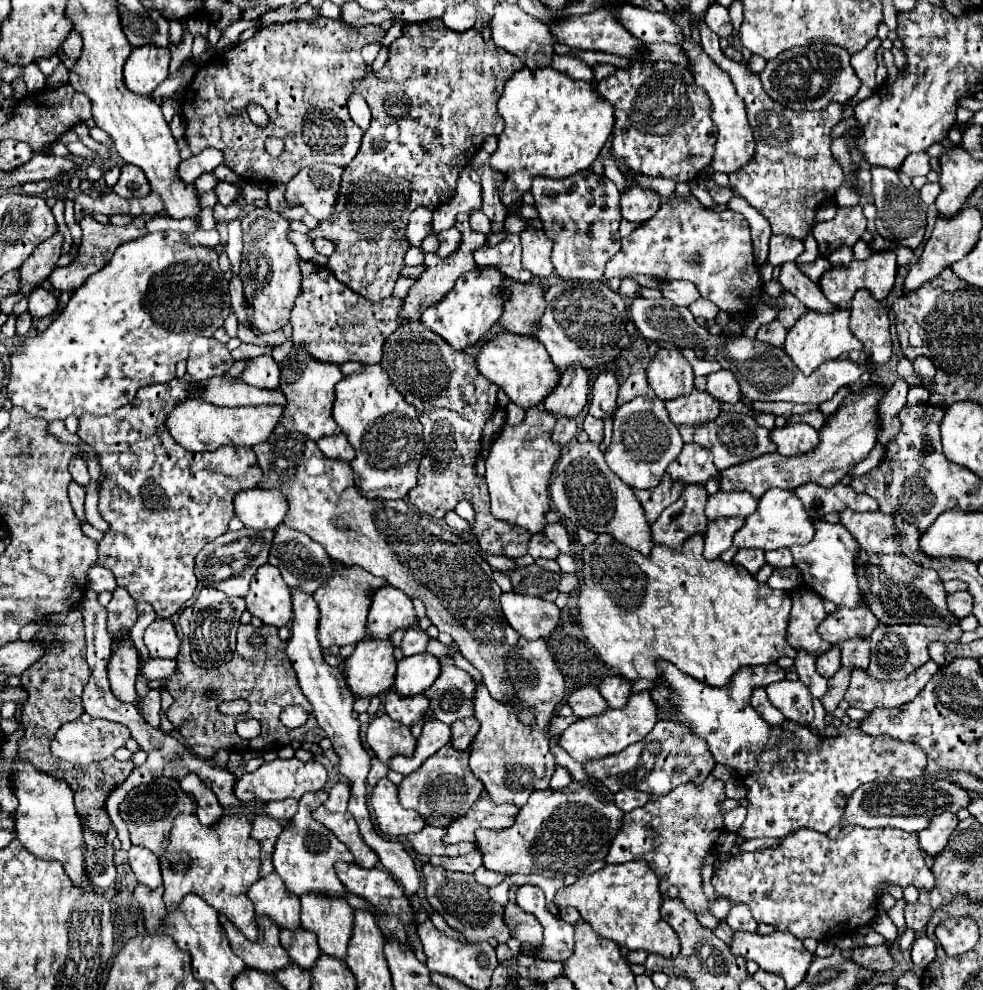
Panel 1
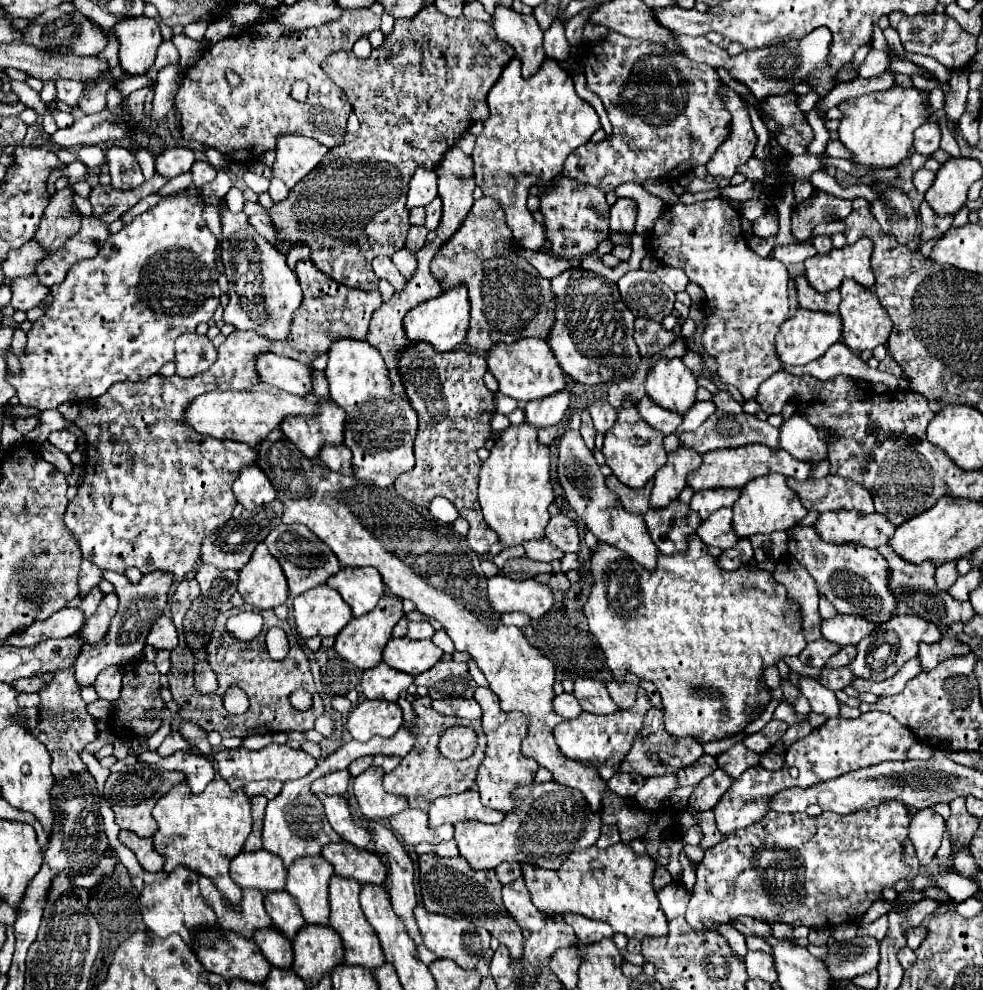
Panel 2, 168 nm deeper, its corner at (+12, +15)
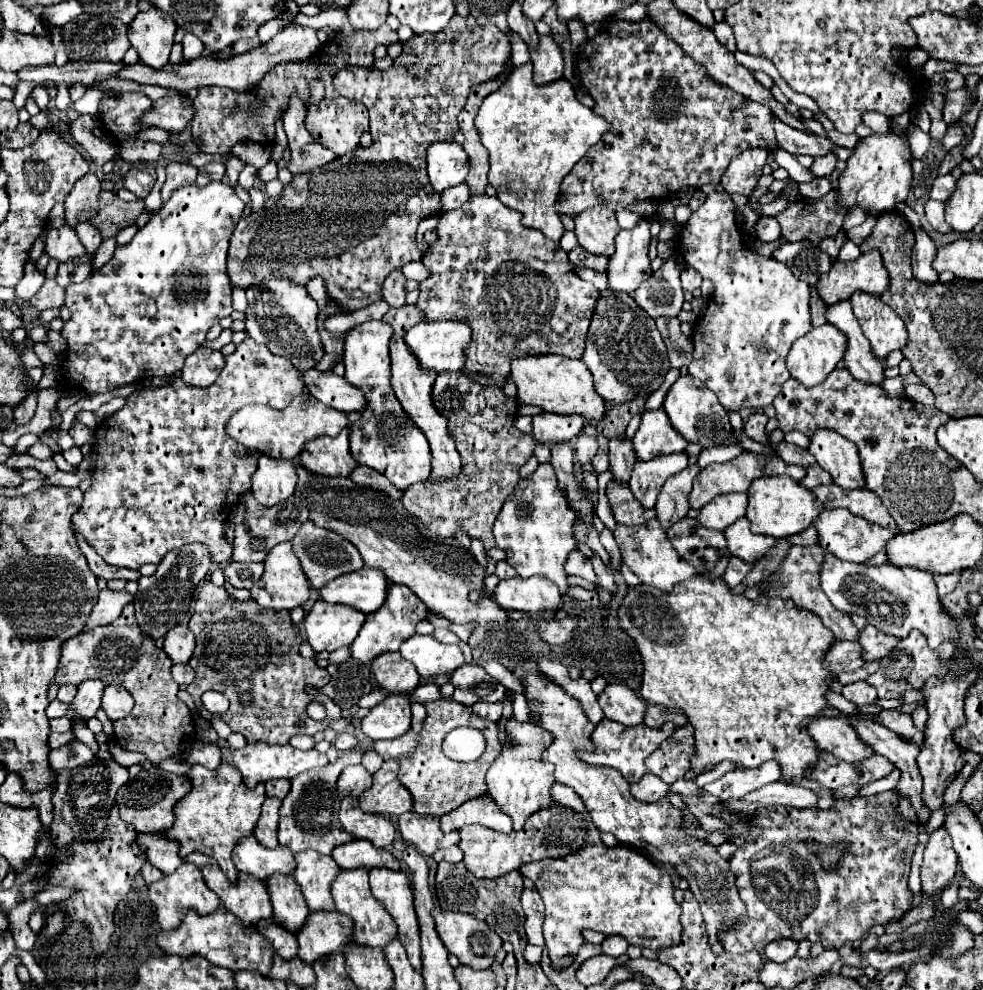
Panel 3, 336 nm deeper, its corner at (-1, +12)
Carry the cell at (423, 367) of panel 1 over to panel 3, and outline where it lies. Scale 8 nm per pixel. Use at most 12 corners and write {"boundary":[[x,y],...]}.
{"boundary":[[438,375],[432,399],[464,469],[402,503],[432,535],[494,547],[494,521],[536,443],[516,399]]}

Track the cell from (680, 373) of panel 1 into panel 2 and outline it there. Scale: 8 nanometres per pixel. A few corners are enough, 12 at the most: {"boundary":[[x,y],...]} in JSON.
{"boundary":[[661,356],[645,388],[659,406],[683,414],[697,382],[681,358]]}

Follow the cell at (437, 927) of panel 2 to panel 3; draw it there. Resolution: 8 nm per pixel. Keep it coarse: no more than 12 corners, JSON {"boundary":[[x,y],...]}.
{"boundary":[[432,909],[462,965],[488,969],[502,939],[466,913]]}

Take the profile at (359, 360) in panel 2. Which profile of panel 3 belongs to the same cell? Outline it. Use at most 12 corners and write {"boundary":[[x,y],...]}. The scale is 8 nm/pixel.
{"boundary":[[392,327],[344,339],[346,379],[368,395],[350,453],[406,491],[430,447],[390,389]]}

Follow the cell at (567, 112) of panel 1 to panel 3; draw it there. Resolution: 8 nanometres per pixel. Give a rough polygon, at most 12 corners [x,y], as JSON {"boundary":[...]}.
{"boundary":[[514,67],[474,125],[488,181],[558,243],[560,183],[608,131]]}

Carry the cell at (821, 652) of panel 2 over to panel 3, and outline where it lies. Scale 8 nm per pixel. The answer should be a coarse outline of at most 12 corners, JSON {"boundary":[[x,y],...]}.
{"boundary":[[838,641],[828,653],[828,667],[838,673],[866,663],[860,643]]}

